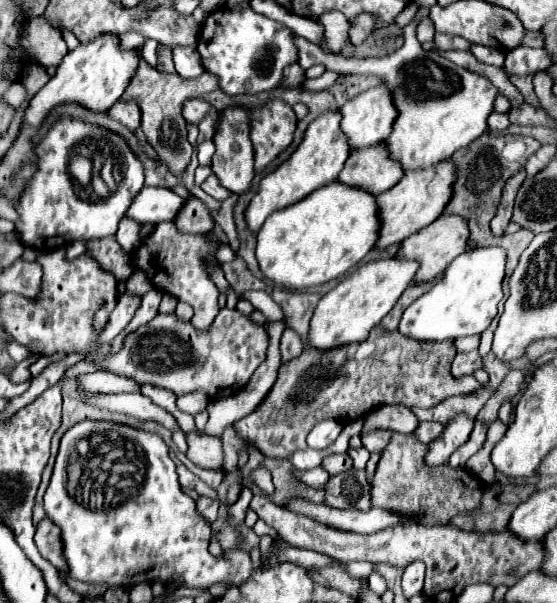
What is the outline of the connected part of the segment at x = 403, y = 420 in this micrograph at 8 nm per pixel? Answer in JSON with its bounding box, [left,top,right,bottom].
[363,404,418,435]

